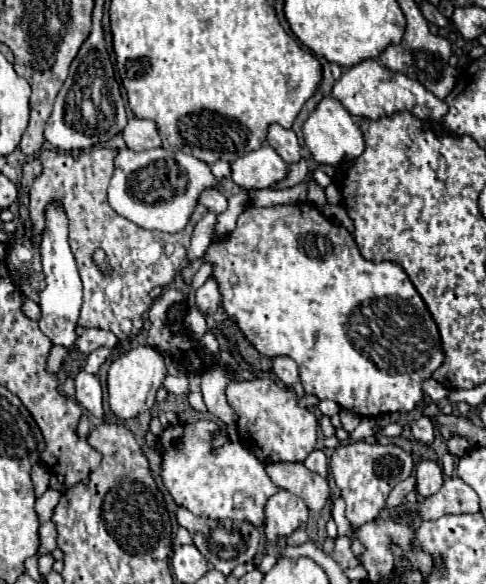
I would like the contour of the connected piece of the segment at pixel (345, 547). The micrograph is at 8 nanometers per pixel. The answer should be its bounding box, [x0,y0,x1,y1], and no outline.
[332,537,358,567]

